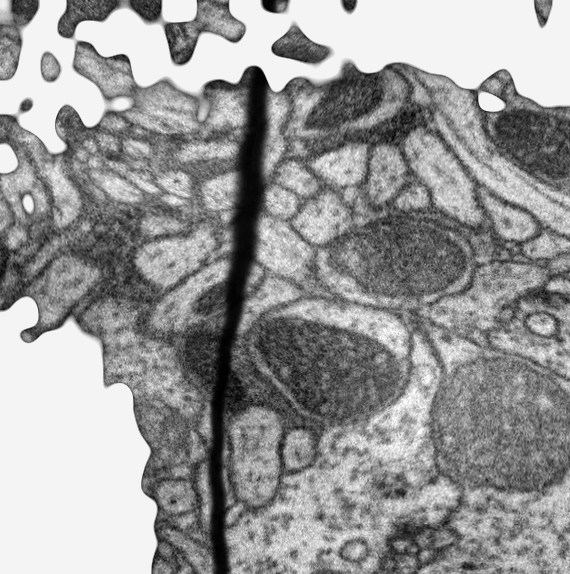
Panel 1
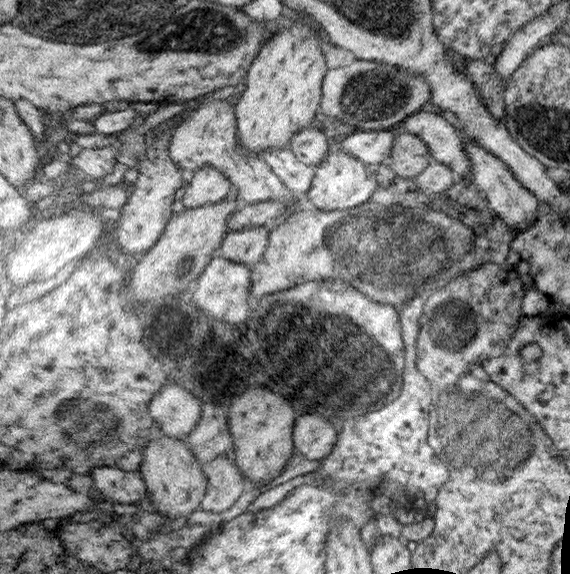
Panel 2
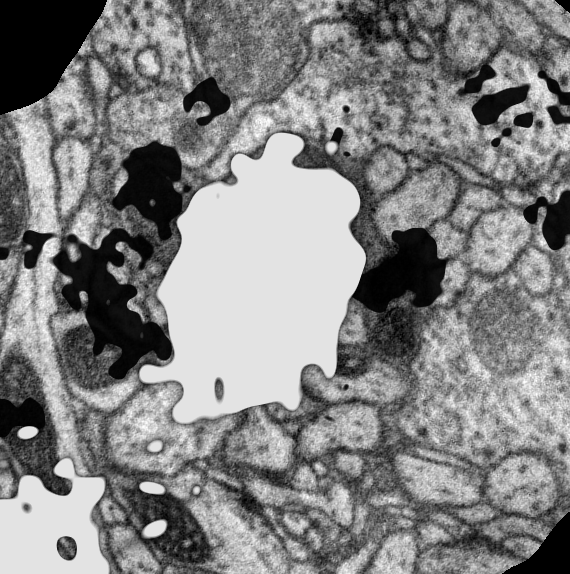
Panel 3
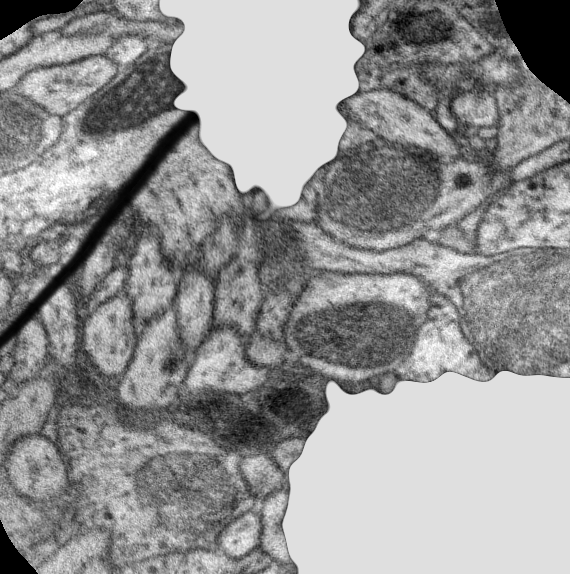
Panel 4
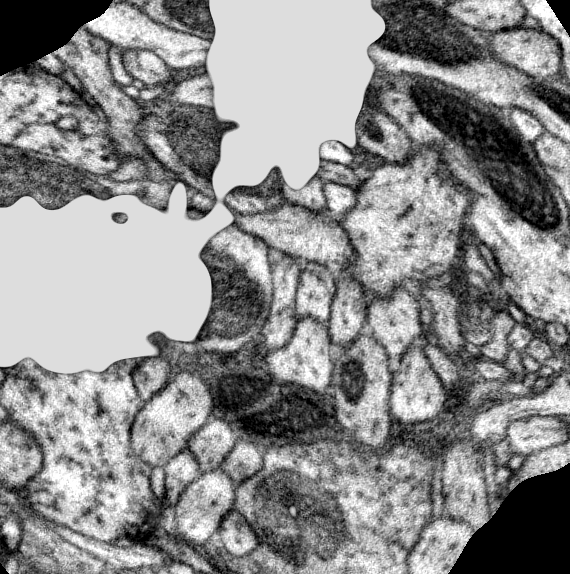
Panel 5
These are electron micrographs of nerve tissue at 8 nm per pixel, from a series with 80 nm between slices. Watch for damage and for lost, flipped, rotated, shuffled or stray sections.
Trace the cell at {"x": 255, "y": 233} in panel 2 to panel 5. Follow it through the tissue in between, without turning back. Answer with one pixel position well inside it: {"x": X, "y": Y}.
{"x": 314, "y": 286}

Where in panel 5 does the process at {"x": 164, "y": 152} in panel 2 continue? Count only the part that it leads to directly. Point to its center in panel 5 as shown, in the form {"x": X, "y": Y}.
{"x": 415, "y": 394}

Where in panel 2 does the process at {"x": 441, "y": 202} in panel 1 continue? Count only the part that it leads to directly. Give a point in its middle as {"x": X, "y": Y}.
{"x": 445, "y": 143}

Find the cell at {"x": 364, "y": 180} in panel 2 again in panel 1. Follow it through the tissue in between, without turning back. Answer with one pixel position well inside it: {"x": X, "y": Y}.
{"x": 327, "y": 216}

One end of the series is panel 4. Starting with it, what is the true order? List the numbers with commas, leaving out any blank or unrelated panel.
4, 5, 1, 3, 2

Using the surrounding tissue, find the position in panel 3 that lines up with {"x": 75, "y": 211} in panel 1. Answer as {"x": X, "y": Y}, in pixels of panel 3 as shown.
{"x": 383, "y": 509}

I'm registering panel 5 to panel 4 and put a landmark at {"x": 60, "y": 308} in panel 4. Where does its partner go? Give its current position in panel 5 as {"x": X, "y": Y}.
{"x": 471, "y": 396}

